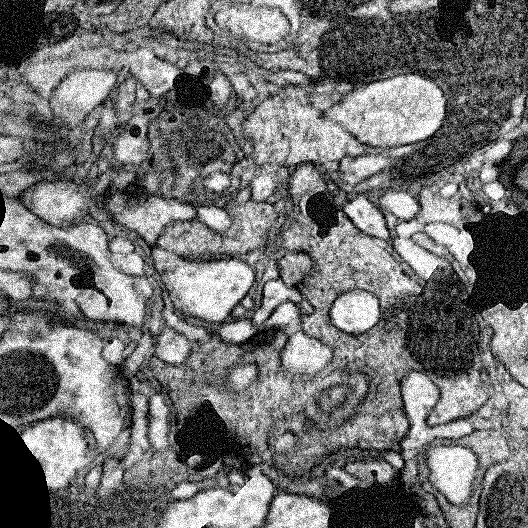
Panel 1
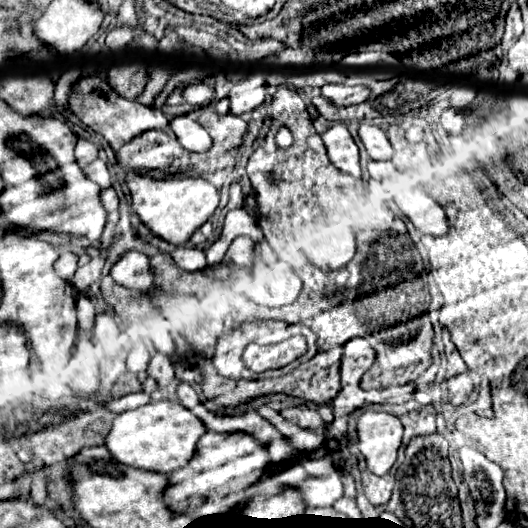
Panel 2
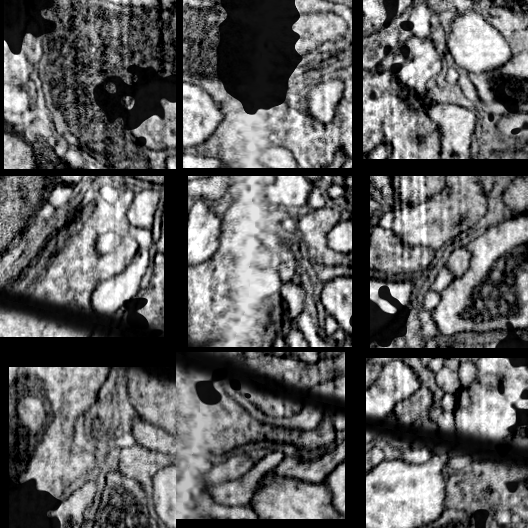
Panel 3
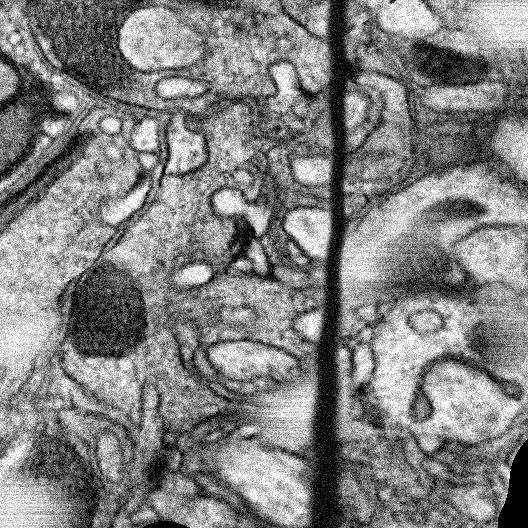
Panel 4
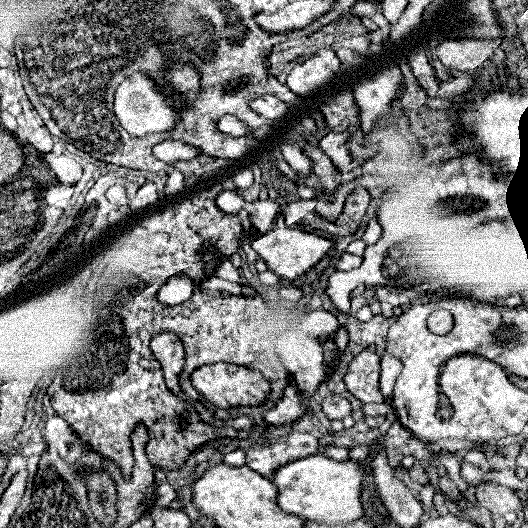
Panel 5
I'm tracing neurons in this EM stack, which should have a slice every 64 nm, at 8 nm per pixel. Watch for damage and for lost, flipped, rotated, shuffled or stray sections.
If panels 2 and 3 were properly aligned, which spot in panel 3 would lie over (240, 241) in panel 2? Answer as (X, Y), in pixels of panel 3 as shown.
(296, 341)

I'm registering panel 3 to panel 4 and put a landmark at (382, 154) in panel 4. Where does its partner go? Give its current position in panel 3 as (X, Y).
(459, 201)

